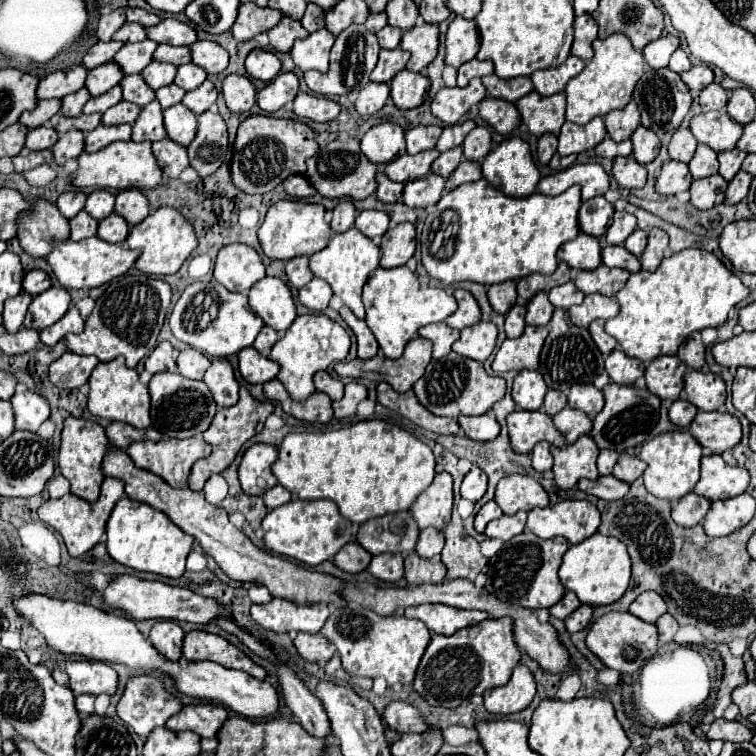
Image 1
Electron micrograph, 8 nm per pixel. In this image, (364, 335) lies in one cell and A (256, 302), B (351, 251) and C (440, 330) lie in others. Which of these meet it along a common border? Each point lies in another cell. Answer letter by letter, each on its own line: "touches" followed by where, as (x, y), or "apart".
A: apart
B: touches (353, 312)
C: apart

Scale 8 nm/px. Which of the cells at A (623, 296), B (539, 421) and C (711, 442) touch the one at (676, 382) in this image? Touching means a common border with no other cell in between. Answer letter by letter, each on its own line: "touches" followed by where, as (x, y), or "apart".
A: touches (661, 355)
B: apart
C: apart

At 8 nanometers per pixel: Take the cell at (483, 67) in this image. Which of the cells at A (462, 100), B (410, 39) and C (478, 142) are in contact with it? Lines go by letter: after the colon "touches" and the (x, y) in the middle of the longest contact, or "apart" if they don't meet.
A: touches (469, 81)
B: apart
C: apart

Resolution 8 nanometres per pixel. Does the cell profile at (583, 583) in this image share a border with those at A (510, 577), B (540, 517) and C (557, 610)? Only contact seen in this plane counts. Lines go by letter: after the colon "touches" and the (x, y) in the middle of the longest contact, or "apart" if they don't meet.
A: touches (559, 568)
B: touches (584, 539)
C: touches (575, 595)

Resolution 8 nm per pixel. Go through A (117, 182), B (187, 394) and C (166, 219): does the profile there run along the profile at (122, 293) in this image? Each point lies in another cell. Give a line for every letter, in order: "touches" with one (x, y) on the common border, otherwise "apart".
A: apart
B: apart
C: touches (151, 274)

